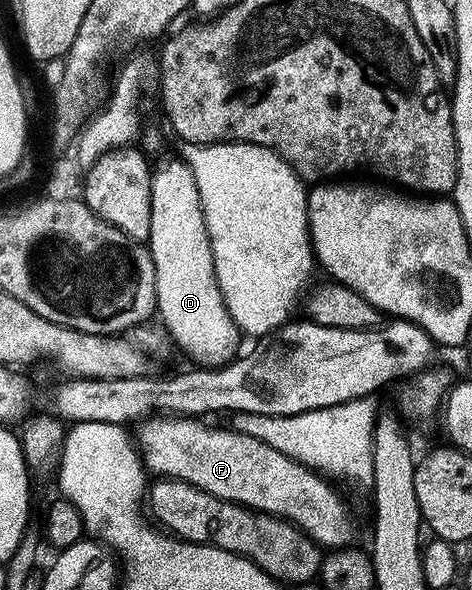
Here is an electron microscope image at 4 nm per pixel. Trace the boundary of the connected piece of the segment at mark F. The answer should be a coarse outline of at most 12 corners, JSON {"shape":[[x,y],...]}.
{"shape":[[157,413],[134,443],[153,476],[294,524],[356,535],[323,474],[227,426]]}

